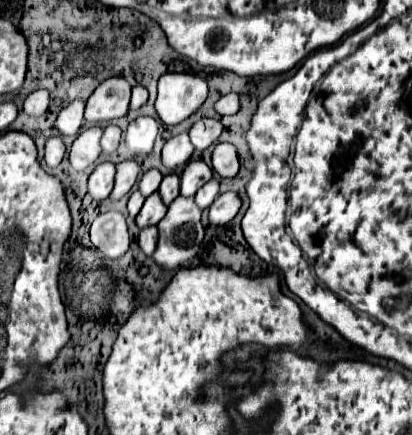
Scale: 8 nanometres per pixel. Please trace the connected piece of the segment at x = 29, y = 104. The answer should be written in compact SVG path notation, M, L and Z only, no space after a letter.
M45 89L33 91L33 93L25 99L25 103L23 103L23 111L25 111L27 115L31 115L31 117L43 115L43 113L47 111L47 107L49 107L49 93L47 93Z

